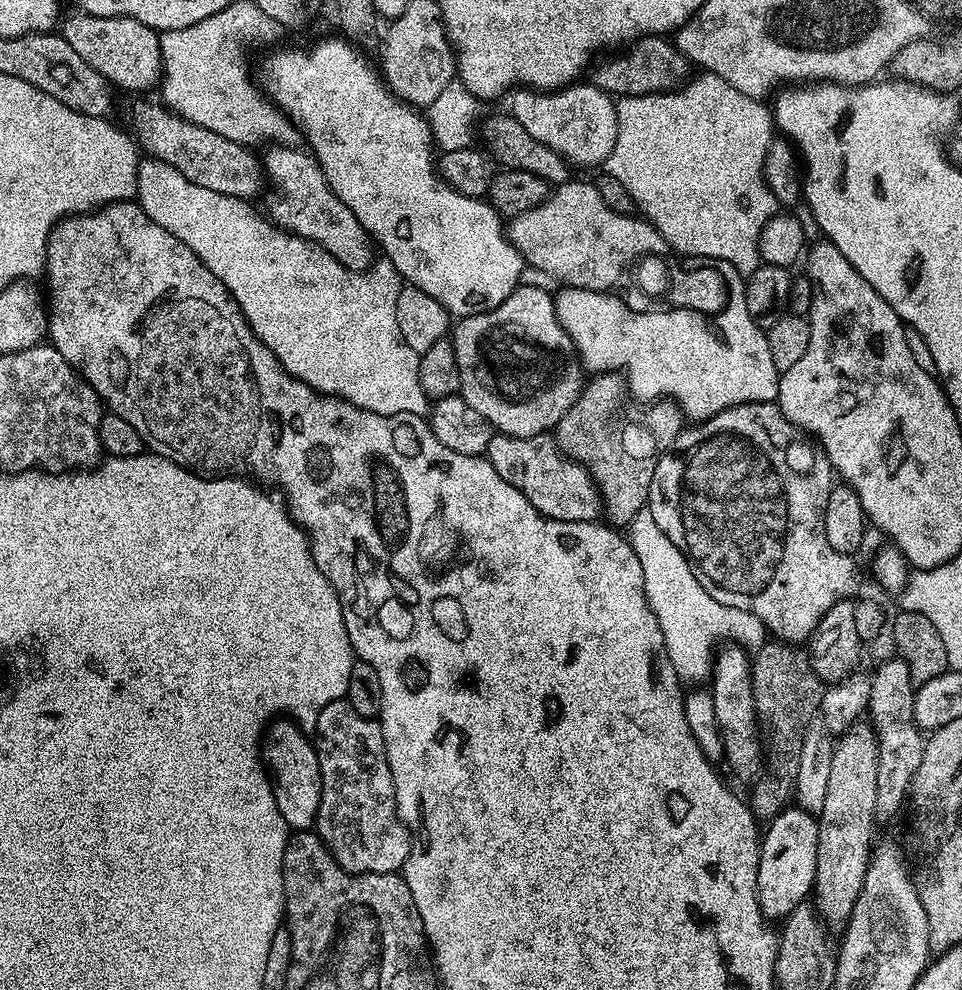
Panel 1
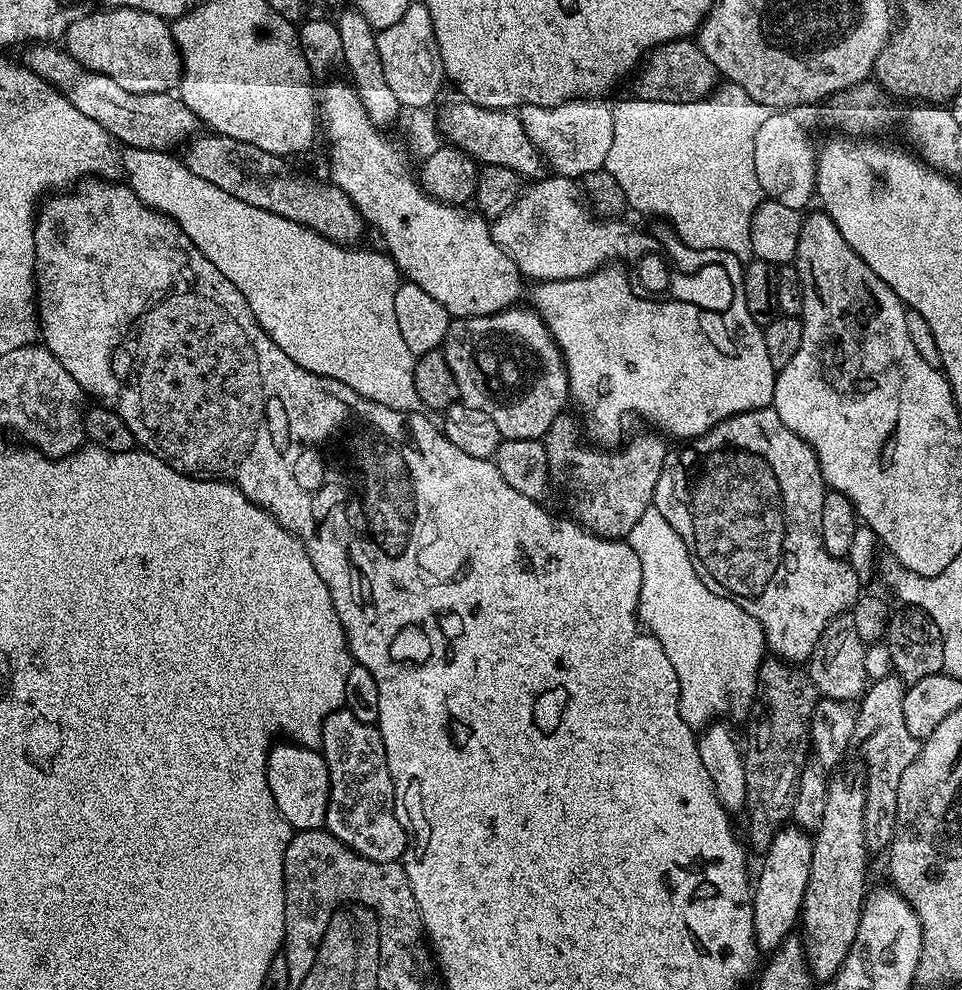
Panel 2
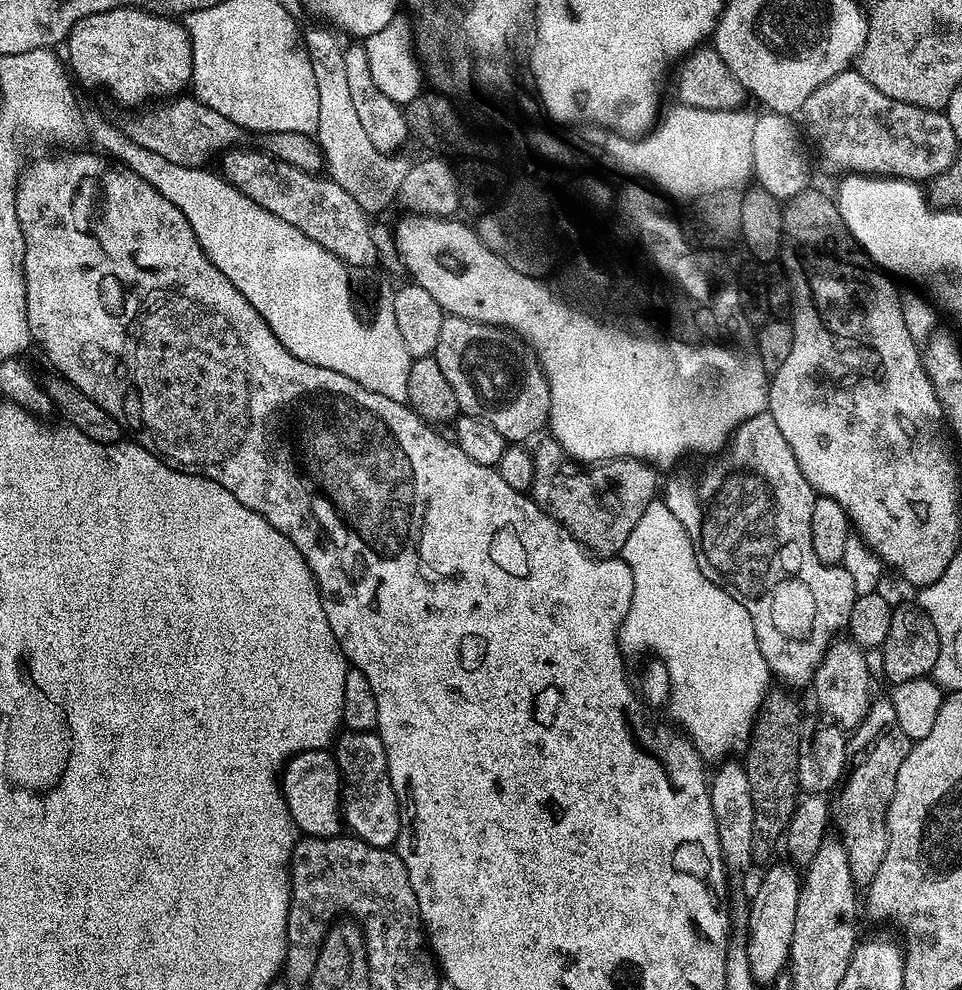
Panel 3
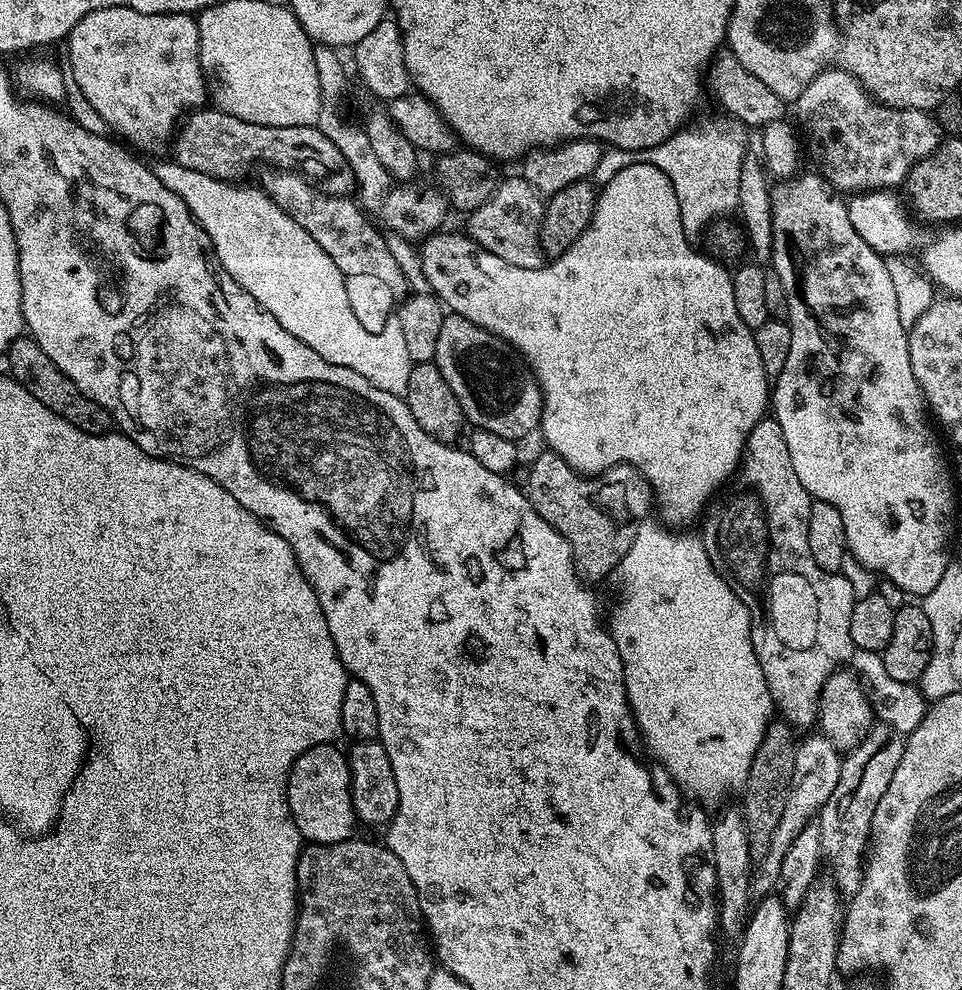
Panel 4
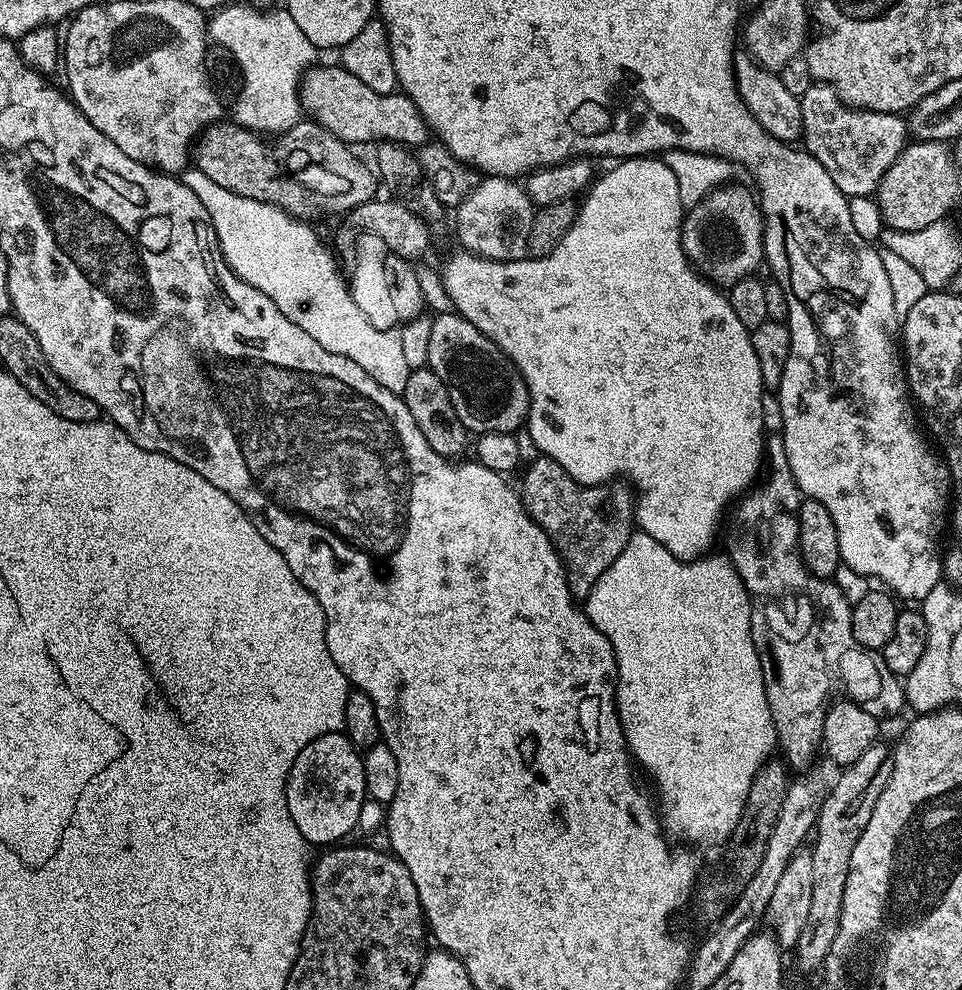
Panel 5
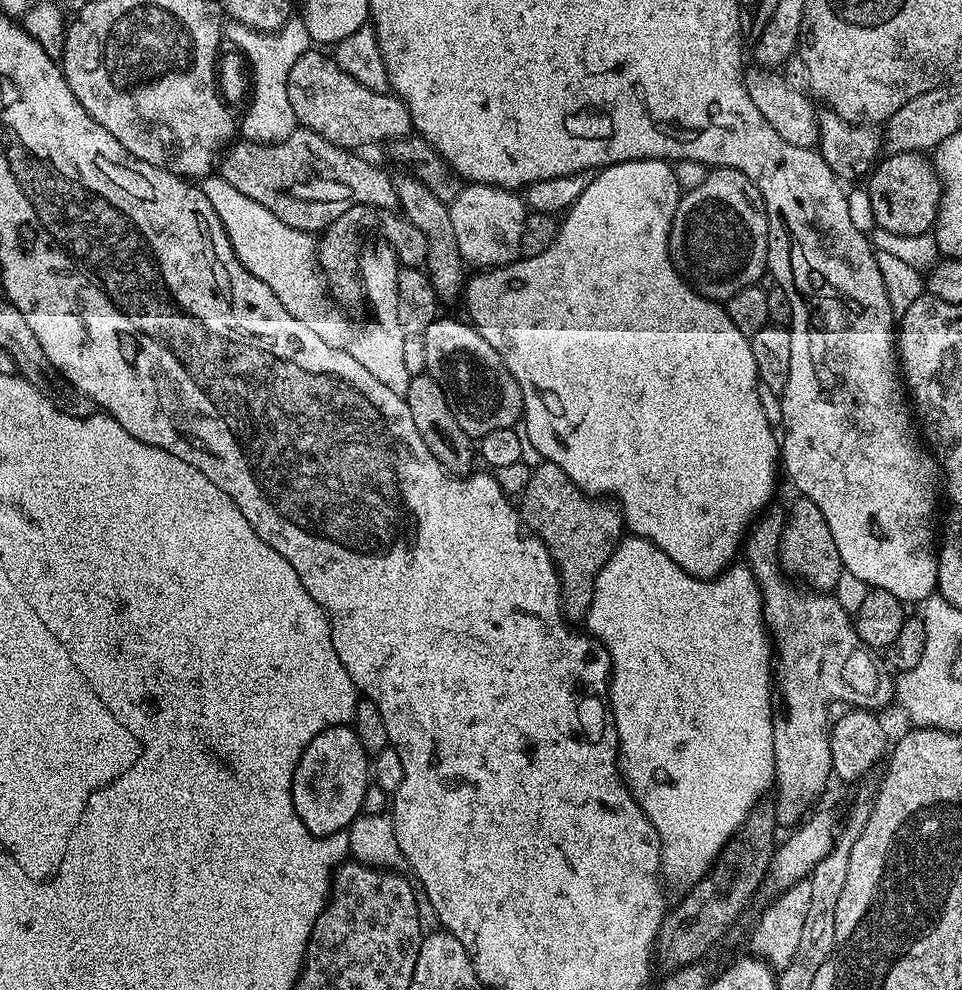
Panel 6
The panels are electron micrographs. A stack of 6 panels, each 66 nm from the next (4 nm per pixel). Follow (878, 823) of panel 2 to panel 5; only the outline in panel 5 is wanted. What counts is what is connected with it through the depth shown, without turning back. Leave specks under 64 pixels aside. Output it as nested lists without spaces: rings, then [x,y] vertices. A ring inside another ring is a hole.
[[[877,742],[858,758],[858,762],[847,765],[844,772],[831,785],[828,797],[820,808],[820,816],[816,820],[814,829],[814,841],[816,845],[810,848],[814,858],[814,895],[810,901],[810,915],[806,918],[806,926],[802,926],[802,934],[798,938],[794,949],[796,964],[804,972],[812,972],[823,965],[824,959],[830,954],[830,946],[834,946],[834,934],[838,934],[838,922],[842,914],[842,894],[846,894],[846,878],[850,874],[850,854],[854,854],[854,846],[866,830],[866,822],[870,822],[870,814],[874,814],[874,802],[878,802],[878,794],[886,786],[892,769],[892,752],[883,742]]]

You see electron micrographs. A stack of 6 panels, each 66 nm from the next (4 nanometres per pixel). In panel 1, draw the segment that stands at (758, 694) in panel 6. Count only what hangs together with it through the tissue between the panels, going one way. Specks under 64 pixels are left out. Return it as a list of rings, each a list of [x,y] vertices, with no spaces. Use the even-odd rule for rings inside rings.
[[[651,511],[637,514],[632,519],[630,531],[632,549],[642,562],[648,605],[654,618],[658,618],[668,657],[681,681],[704,682],[711,677],[716,643],[719,640],[735,642],[745,650],[755,650],[765,643],[766,629],[759,618],[740,607],[722,606],[718,598],[706,594],[702,582],[694,578],[684,549],[662,534],[660,524],[654,522]]]

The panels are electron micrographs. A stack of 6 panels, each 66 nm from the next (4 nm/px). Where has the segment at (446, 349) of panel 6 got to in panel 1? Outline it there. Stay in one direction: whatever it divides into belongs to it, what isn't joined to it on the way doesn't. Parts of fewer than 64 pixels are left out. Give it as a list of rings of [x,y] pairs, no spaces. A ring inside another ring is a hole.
[[[526,284],[515,288],[506,302],[494,310],[461,316],[450,328],[454,358],[458,358],[459,395],[470,402],[470,406],[474,406],[482,418],[491,422],[497,433],[518,438],[551,433],[562,414],[574,406],[586,383],[586,372],[576,355],[574,342],[560,324],[553,293]]]

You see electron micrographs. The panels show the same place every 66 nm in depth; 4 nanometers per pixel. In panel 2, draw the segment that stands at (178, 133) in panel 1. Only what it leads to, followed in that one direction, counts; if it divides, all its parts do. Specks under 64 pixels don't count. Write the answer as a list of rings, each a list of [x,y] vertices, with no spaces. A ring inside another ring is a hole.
[[[208,132],[197,135],[188,145],[183,161],[192,173],[231,194],[240,202],[249,203],[267,212],[313,229],[333,244],[352,246],[364,227],[364,219],[341,188],[331,183],[310,182],[289,172],[283,157],[259,150],[250,143],[238,142],[226,135]]]

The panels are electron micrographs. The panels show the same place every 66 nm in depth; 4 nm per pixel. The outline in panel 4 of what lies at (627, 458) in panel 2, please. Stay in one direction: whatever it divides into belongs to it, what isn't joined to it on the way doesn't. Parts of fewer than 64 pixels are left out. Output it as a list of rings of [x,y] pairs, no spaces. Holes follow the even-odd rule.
[[[544,450],[533,462],[526,495],[536,513],[570,542],[576,573],[584,582],[615,573],[620,559],[630,550],[630,542],[634,542],[634,534],[638,534],[641,524],[649,519],[648,511],[654,508],[652,488],[636,468],[616,464],[599,474],[581,474],[551,450]]]

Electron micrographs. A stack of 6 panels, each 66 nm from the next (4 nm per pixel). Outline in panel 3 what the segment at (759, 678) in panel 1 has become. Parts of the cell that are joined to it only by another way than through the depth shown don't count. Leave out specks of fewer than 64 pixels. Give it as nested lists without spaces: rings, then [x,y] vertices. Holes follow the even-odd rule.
[[[772,690],[764,697],[742,756],[754,806],[753,850],[760,856],[770,855],[776,843],[779,840],[781,843],[802,792],[798,778],[798,742],[802,723],[800,704],[792,697],[795,695],[791,691],[780,691],[784,692]]]

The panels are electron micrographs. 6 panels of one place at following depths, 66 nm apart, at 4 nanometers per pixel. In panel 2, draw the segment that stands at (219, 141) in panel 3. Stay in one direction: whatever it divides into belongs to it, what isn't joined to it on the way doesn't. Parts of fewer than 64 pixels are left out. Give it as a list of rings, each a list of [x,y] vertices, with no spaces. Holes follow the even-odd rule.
[[[37,42],[25,47],[24,67],[50,82],[66,102],[71,102],[81,114],[86,114],[86,118],[98,122],[98,126],[102,126],[102,130],[109,132],[124,148],[176,150],[180,143],[183,145],[197,135],[200,119],[181,102],[179,95],[172,92],[131,92],[118,86],[114,78],[106,78],[106,74],[82,66],[82,62],[75,60],[63,47],[56,47],[60,46],[52,42]]]

